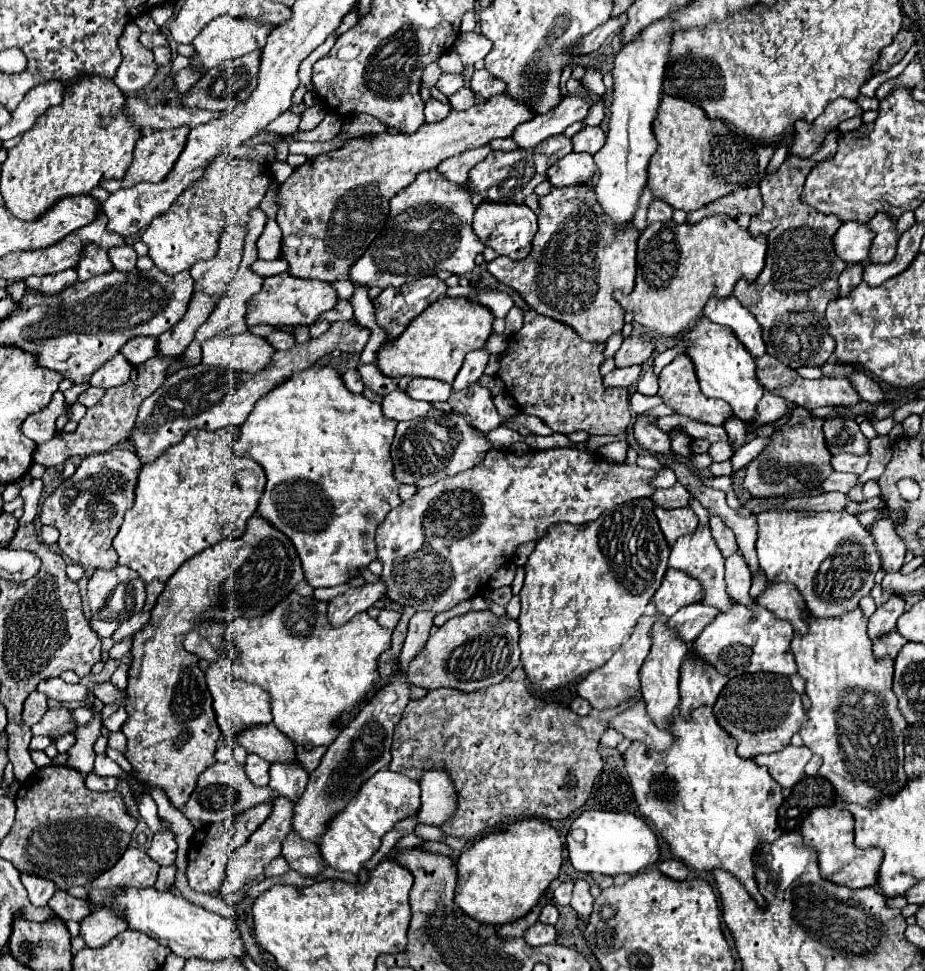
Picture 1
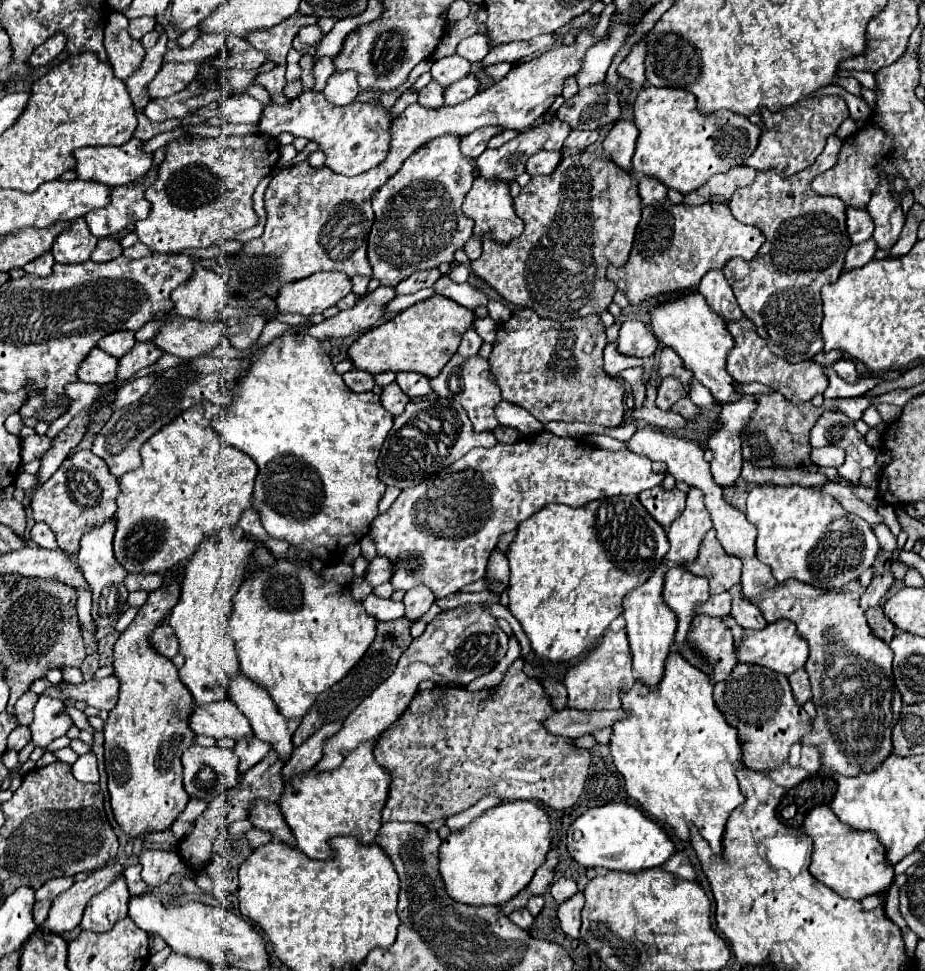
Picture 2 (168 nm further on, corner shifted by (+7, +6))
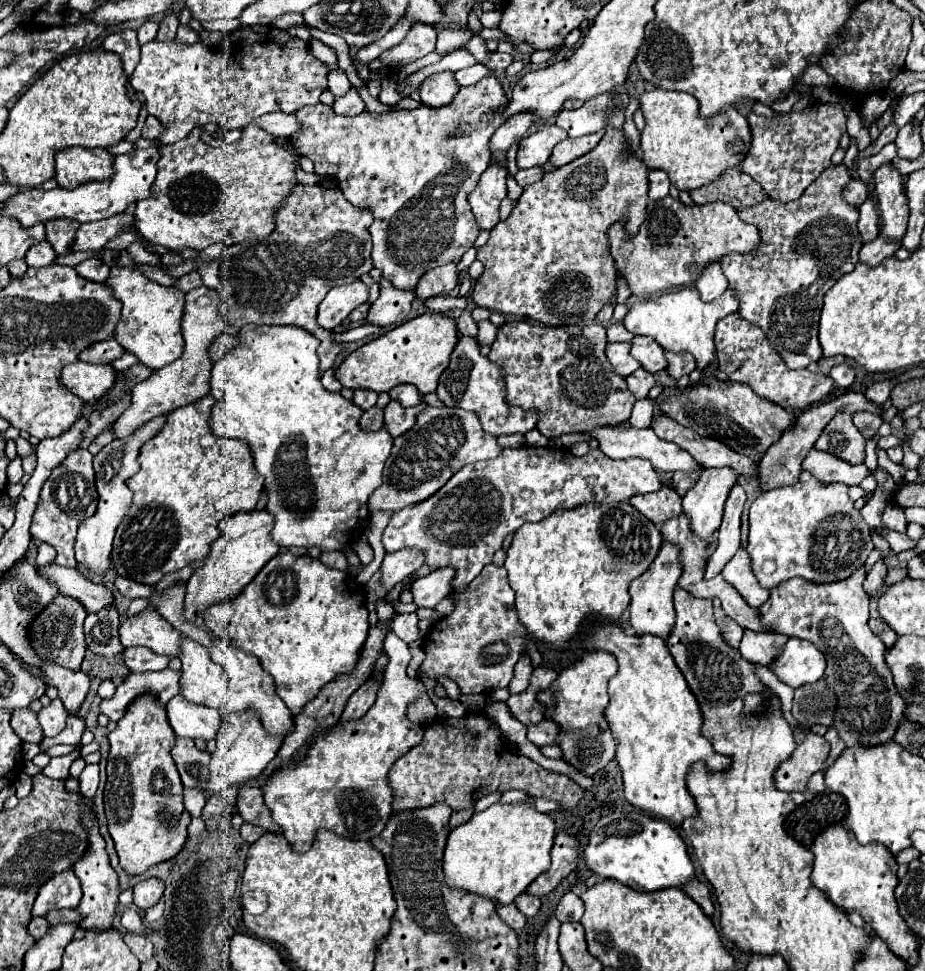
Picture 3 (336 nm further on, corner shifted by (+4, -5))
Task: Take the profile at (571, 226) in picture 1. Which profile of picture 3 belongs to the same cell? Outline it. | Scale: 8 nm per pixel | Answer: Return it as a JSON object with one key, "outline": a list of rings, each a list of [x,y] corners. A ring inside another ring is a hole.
{"outline":[[[622,129],[620,131],[606,131],[606,135],[602,137],[602,141],[598,143],[596,151],[590,151],[590,155],[584,155],[560,169],[554,169],[554,171],[548,171],[544,175],[544,179],[540,183],[534,183],[534,185],[528,185],[524,187],[524,193],[522,197],[518,199],[516,207],[512,209],[510,217],[500,221],[492,231],[490,231],[490,239],[484,247],[478,249],[478,259],[484,263],[484,273],[476,279],[476,285],[470,293],[470,301],[478,307],[486,307],[490,311],[500,311],[504,315],[516,315],[516,317],[522,317],[522,319],[530,319],[530,321],[538,321],[538,323],[544,323],[544,325],[550,325],[550,327],[562,327],[562,325],[588,325],[596,319],[596,313],[608,305],[608,303],[614,303],[616,301],[616,289],[618,289],[618,271],[612,263],[612,257],[610,257],[610,251],[608,251],[608,227],[612,223],[618,223],[622,221],[628,229],[628,235],[636,235],[636,231],[640,229],[640,225],[644,223],[646,219],[646,205],[648,205],[648,169],[642,165],[640,157],[626,157],[622,155],[624,151],[624,133]]]}

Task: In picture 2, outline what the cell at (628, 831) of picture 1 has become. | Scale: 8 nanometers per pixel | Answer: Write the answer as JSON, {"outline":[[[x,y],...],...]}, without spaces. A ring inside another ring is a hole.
{"outline":[[[625,802],[597,806],[581,814],[571,824],[571,830],[567,836],[567,848],[569,848],[571,858],[577,860],[585,868],[603,866],[617,872],[641,872],[647,868],[655,868],[655,866],[665,864],[665,860],[669,860],[669,856],[677,852],[675,842],[667,836],[661,824],[653,822],[641,810]],[[575,830],[583,834],[581,840],[573,840]]]}

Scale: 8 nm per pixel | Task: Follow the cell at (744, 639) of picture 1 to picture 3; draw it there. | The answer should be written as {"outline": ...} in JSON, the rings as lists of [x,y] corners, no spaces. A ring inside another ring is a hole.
{"outline":[[[790,637],[784,643],[780,655],[774,657],[768,667],[782,683],[796,689],[806,683],[816,683],[822,677],[824,655],[820,655],[810,641]]]}

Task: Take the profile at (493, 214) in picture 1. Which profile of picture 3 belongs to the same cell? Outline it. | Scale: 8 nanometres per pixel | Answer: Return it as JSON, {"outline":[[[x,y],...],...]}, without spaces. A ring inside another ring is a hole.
{"outline":[[[488,167],[480,177],[478,187],[468,195],[468,203],[480,229],[490,231],[500,221],[498,207],[506,197],[506,175],[508,171],[504,167]]]}

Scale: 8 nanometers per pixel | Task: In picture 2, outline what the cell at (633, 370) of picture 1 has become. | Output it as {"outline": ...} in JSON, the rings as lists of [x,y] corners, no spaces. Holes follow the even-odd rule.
{"outline":[[[609,342],[605,346],[605,372],[609,372],[611,376],[619,376],[619,372],[623,372],[625,368],[633,368],[633,366],[641,366],[643,360],[641,358],[633,358],[633,356],[621,356],[621,352],[617,352],[617,342]]]}

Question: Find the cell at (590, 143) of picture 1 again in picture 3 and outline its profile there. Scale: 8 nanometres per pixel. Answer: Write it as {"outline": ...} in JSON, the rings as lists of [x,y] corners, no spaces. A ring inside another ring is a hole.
{"outline":[[[602,131],[598,133],[592,133],[592,135],[586,135],[586,137],[578,137],[578,139],[564,139],[564,143],[558,143],[550,155],[550,163],[554,167],[562,167],[586,153],[590,153],[598,143],[600,139],[604,137]]]}

